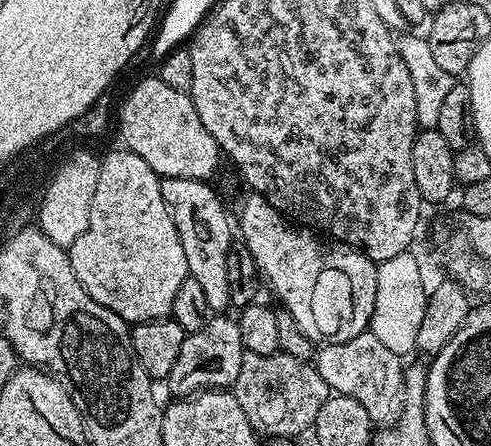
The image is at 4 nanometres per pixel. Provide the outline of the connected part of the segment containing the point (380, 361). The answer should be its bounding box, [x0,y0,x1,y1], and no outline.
[316,331,404,426]

